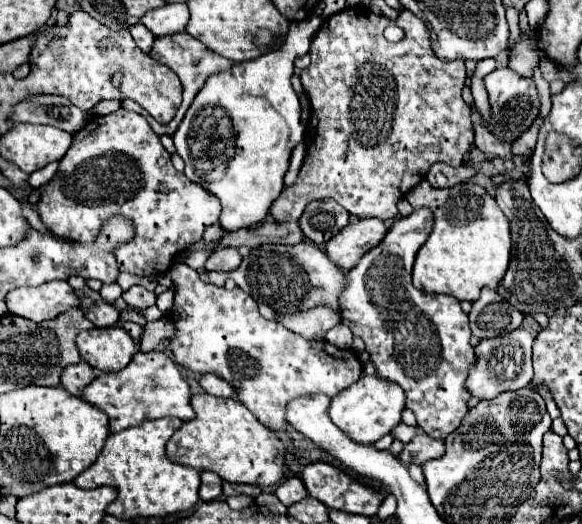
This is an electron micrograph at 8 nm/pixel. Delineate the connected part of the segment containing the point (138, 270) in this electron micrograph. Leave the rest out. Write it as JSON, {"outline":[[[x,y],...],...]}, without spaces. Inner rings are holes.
{"outline":[[[121,107],[109,115],[93,115],[87,125],[73,135],[73,143],[61,159],[59,171],[49,183],[41,187],[37,211],[41,215],[41,221],[55,235],[73,239],[77,243],[95,243],[107,219],[117,215],[127,217],[127,221],[133,223],[135,237],[115,247],[115,257],[121,271],[145,277],[167,273],[179,253],[197,243],[197,239],[201,239],[203,231],[209,225],[217,223],[219,201],[215,199],[215,195],[175,171],[175,167],[171,165],[171,155],[161,145],[159,135],[149,127],[145,117]],[[151,203],[167,203],[167,207],[163,207],[163,211],[151,211]]]}

